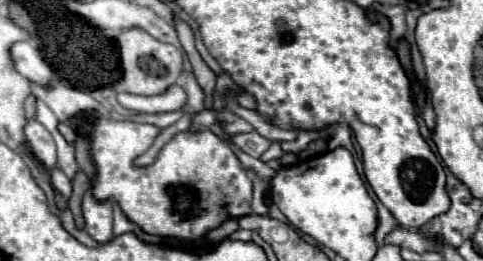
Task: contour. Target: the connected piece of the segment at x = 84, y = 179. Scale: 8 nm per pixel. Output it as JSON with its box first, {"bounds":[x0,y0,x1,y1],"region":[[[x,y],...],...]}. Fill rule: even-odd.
{"bounds":[69,171,91,229],"region":[[[79,171],[79,173],[75,175],[75,179],[73,179],[73,195],[71,195],[71,199],[69,199],[69,209],[71,209],[73,217],[75,217],[77,229],[83,229],[83,227],[85,227],[83,215],[81,215],[81,211],[79,211],[79,203],[81,203],[83,193],[85,193],[89,187],[91,187],[91,179],[89,179],[83,171]]]}

